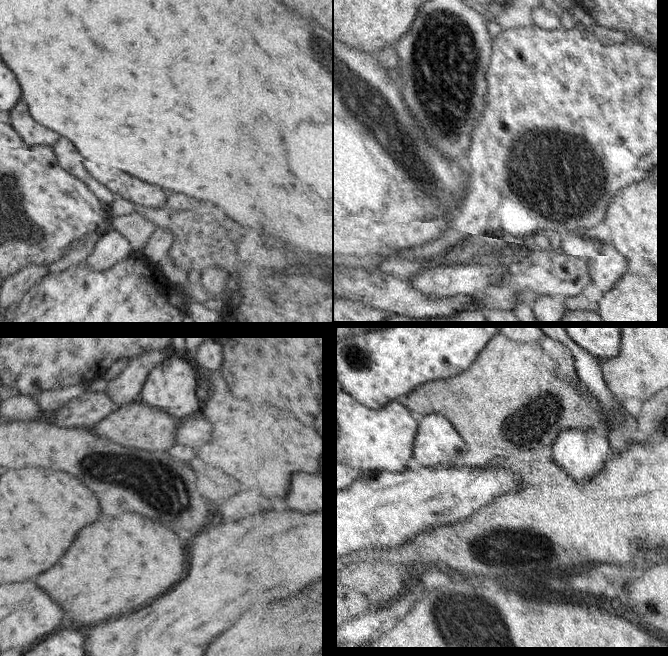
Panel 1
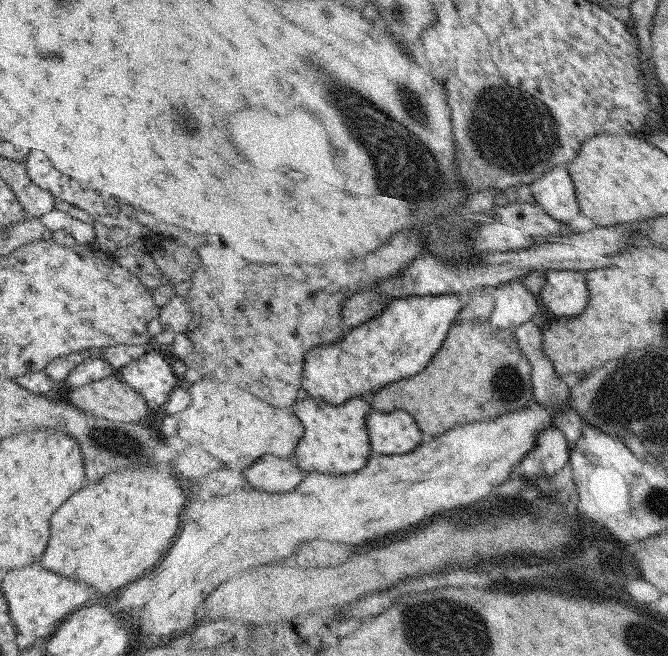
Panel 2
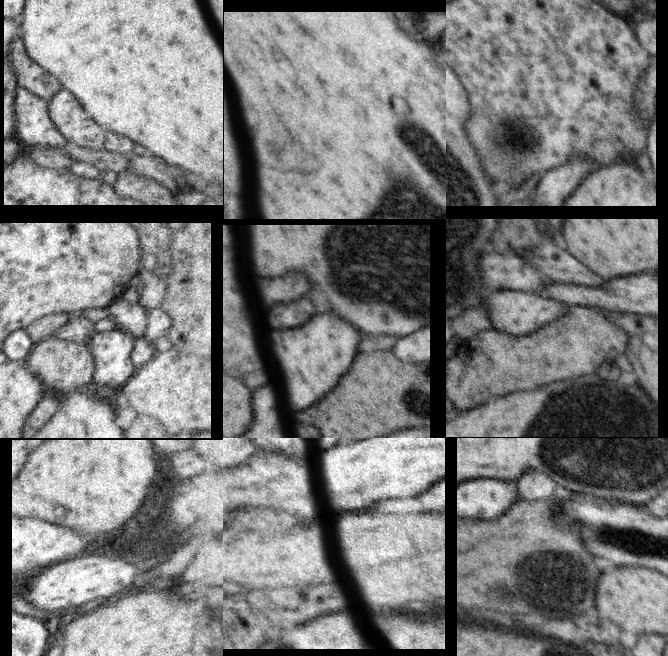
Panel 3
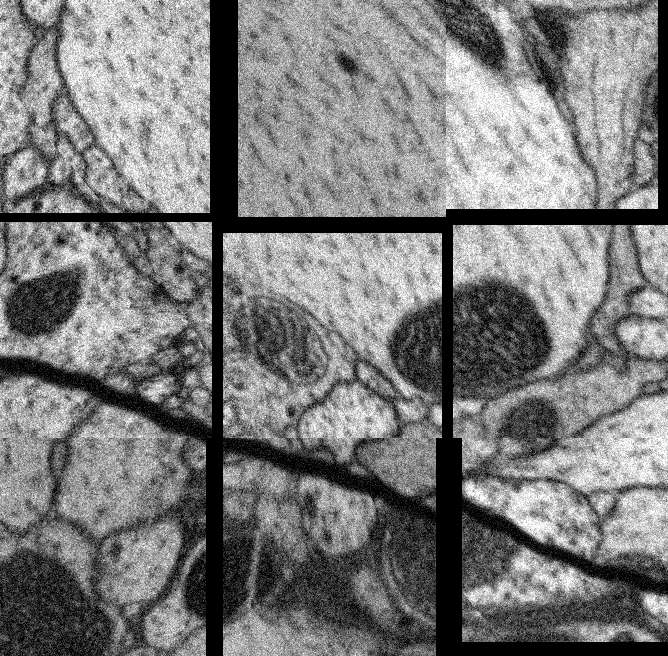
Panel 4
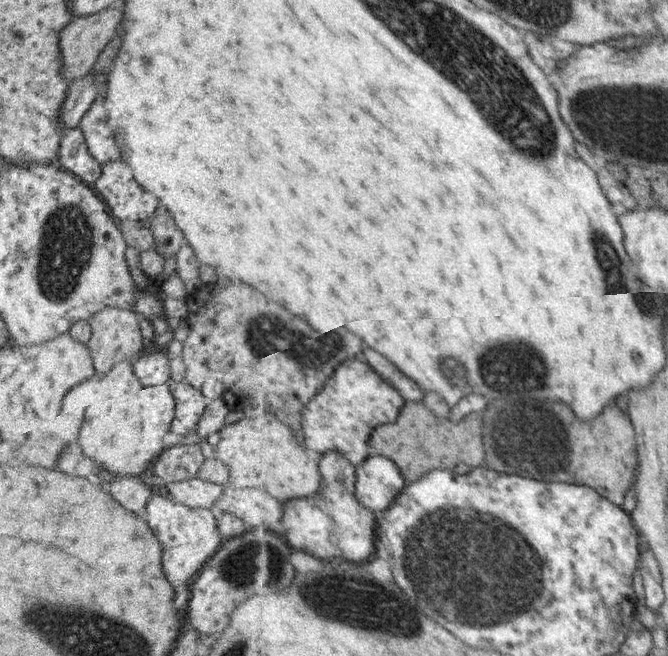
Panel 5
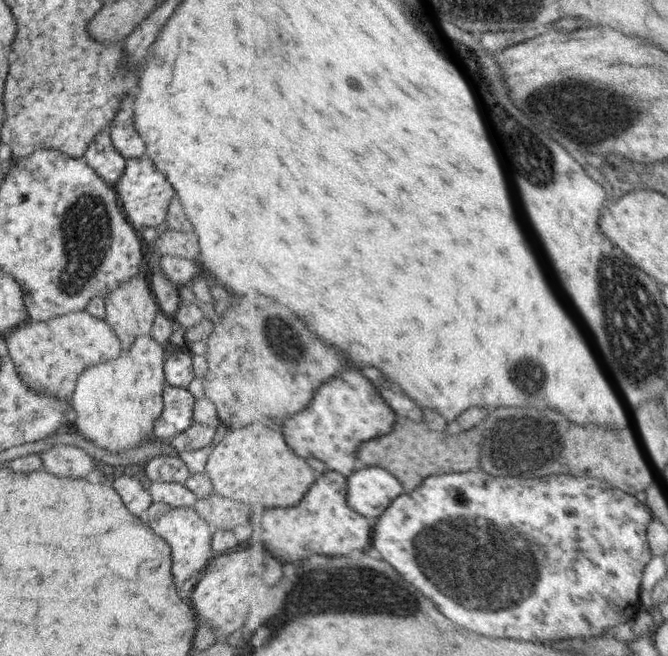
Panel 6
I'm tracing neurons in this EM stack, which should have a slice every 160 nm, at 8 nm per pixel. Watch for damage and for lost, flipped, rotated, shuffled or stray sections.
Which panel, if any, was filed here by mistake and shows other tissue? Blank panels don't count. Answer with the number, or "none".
none

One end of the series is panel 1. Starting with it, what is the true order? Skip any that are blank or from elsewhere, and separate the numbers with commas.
1, 2, 3, 4, 5, 6

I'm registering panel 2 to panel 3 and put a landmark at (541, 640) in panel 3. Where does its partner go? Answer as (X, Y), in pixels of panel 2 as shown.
(615, 624)

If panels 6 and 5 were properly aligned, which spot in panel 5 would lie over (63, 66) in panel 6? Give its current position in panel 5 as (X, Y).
(48, 64)

